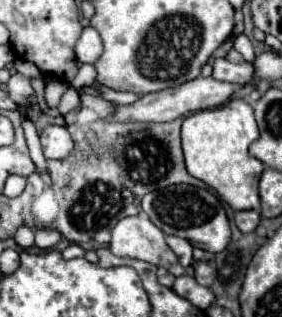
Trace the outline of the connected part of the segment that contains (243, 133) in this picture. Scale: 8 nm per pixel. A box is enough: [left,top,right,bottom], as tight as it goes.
[182,98,264,212]

